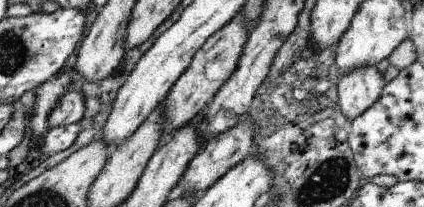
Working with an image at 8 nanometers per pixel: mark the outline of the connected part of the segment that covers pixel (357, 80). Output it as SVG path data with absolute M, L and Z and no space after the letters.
M368 65L339 77L337 107L343 118L354 120L380 98L385 87L382 76L375 66Z

